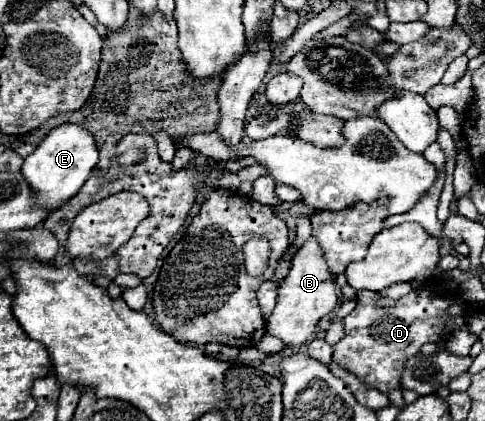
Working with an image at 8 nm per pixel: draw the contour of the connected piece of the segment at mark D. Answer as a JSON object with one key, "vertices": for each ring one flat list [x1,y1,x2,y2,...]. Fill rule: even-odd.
{"vertices":[[430,288,412,290,408,296,400,298,394,308,376,306,378,298,380,296,370,290,358,292,358,304,344,318,344,338,334,346,332,358,360,380,386,394,392,388,400,388,404,362,412,354,418,354,422,344,446,342,454,330,466,324,468,306,458,296,438,296]]}

